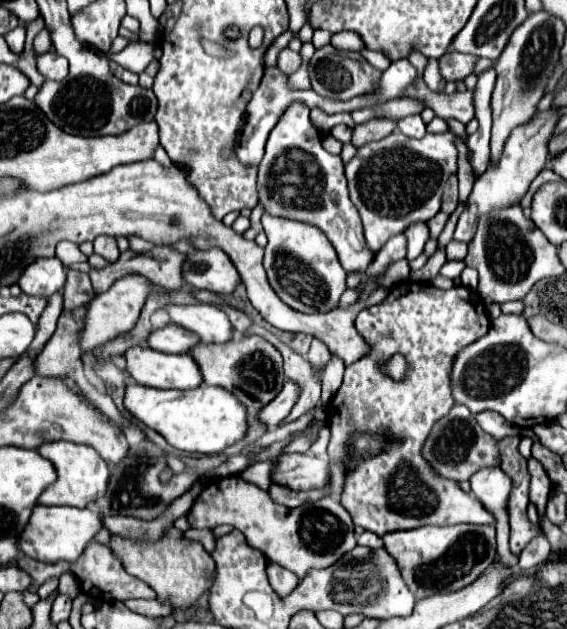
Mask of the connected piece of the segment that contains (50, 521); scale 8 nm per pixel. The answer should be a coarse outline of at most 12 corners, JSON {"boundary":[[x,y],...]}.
{"boundary":[[35,505],[17,549],[75,561],[103,527],[89,509]]}

